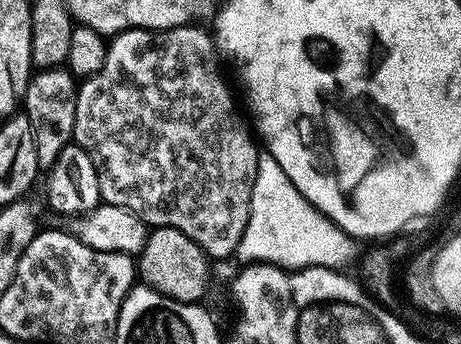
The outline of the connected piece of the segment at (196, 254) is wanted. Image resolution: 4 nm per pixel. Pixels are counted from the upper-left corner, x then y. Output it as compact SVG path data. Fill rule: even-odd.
M152 228L135 261L136 271L143 283L158 294L183 304L194 304L205 299L203 296L208 288L208 264L210 265L209 257L204 255L198 242L186 238L182 230L173 228Z

